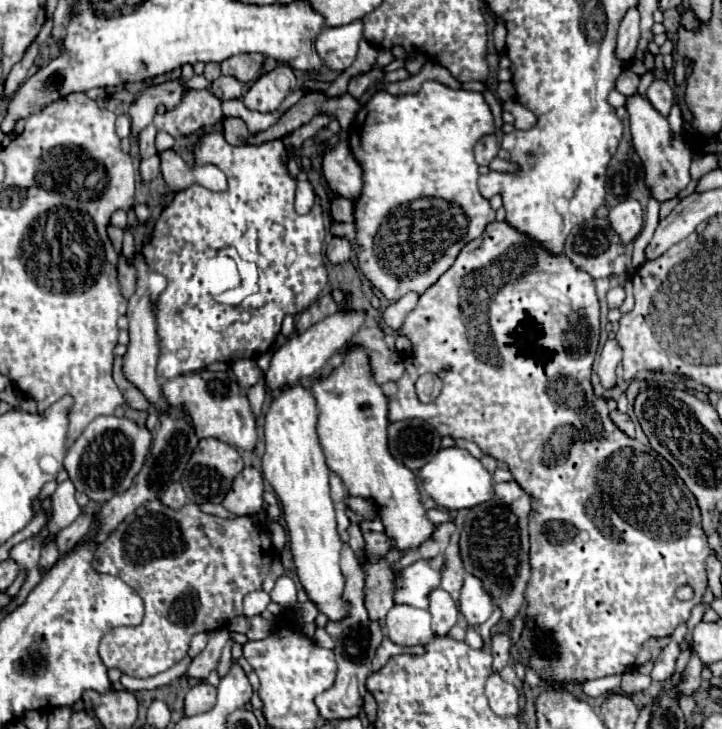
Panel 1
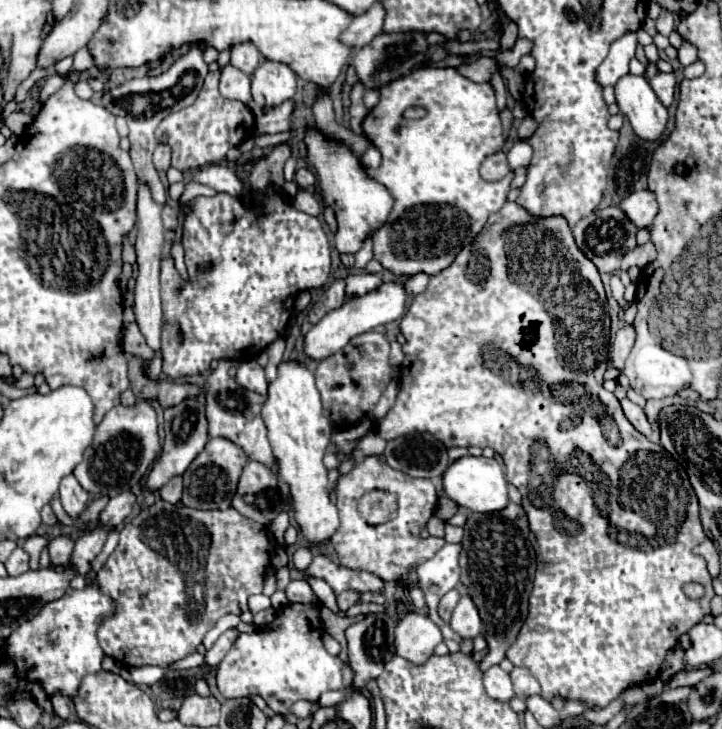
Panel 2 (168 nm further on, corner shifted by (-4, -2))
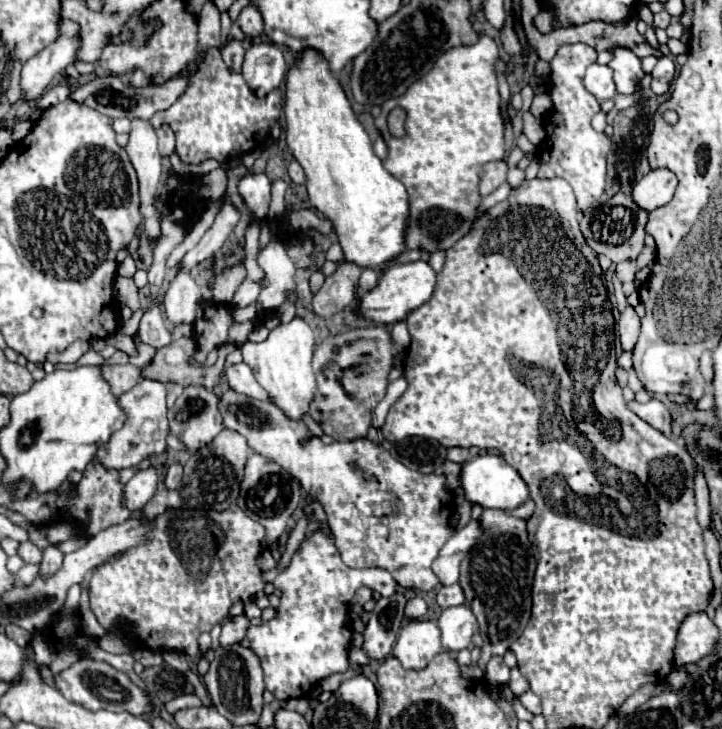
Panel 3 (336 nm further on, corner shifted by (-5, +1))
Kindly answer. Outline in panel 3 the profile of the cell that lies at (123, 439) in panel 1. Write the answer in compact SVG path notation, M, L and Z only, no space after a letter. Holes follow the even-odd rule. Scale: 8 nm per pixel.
M143 378L139 384L135 384L129 392L119 396L119 402L123 410L127 412L127 420L121 430L117 430L111 440L97 450L95 460L99 460L107 468L123 470L137 466L143 458L149 458L151 454L163 454L165 452L165 438L169 432L169 422L167 422L167 388L159 380L149 380Z

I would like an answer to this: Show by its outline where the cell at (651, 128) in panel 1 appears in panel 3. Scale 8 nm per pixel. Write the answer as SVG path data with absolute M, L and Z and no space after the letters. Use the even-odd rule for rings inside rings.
M615 46L613 58L609 62L609 68L613 70L613 82L617 86L617 92L621 94L633 94L635 92L635 82L643 78L641 70L641 60L623 46Z

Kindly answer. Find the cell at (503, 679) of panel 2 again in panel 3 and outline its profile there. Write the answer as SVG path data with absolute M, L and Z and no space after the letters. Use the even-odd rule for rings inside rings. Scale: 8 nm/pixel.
M493 656L487 662L485 678L487 678L487 682L491 682L495 686L501 686L501 684L507 684L509 682L509 668L503 664L503 658L501 656Z

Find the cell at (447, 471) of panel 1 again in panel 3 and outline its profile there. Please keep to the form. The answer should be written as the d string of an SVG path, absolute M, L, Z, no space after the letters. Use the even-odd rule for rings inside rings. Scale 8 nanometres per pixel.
M483 454L463 464L461 472L461 486L465 496L473 504L481 504L483 508L497 508L497 510L515 510L529 498L529 488L519 476L519 472L505 462L503 456L497 454Z

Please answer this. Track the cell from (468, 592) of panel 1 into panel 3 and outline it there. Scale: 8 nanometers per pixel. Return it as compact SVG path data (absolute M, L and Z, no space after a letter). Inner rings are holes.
M465 604L445 608L437 620L437 626L441 630L441 644L449 652L459 652L463 648L469 648L471 636L479 632L479 624L471 608Z

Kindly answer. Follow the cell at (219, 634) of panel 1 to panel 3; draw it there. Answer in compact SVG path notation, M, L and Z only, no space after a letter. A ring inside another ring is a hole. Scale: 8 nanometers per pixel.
M235 616L235 618L231 618L231 620L223 626L223 630L221 630L221 638L219 638L221 646L227 648L227 646L231 646L231 644L241 642L241 640L245 638L245 632L247 632L249 626L251 626L251 624L249 624L249 618L247 618L247 616Z

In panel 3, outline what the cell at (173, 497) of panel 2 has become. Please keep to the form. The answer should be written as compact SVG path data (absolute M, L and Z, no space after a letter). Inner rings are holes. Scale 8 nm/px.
M177 462L171 464L167 468L167 474L165 474L165 486L171 488L171 490L175 490L181 484L181 476L183 476L183 466L177 464Z

